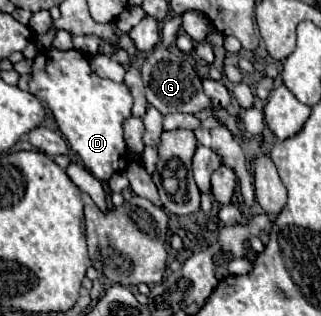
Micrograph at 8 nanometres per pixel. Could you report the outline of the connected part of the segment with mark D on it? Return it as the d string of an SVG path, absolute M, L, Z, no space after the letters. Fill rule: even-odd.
M49 47L33 61L29 91L47 103L69 147L99 181L109 181L121 167L125 169L127 147L123 141L123 121L131 115L133 105L125 83L95 77L89 71L89 59L77 49L59 51Z

